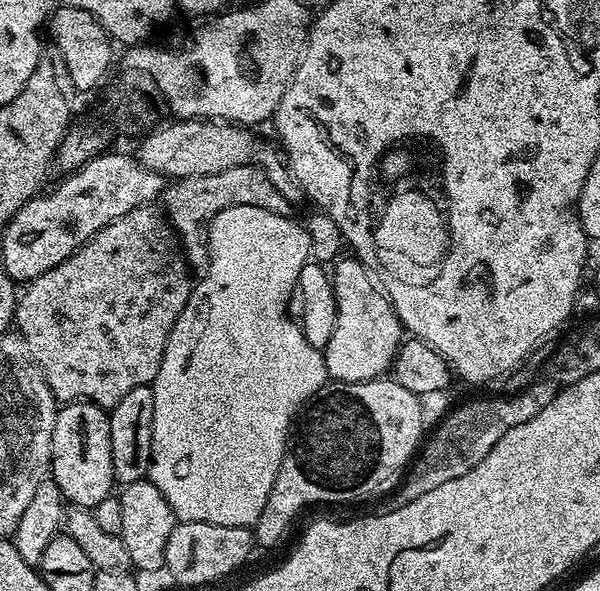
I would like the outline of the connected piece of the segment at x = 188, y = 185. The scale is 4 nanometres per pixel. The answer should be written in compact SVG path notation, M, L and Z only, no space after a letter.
M235 165L218 171L214 175L182 177L165 184L162 208L168 216L168 221L176 230L183 246L184 258L193 274L207 274L210 263L208 232L214 215L218 215L218 211L222 211L226 207L235 205L262 207L283 217L292 217L294 213L292 211L293 202L284 198L282 191L278 191L278 187L274 187L274 183L270 183L270 179L266 179L266 175L257 165Z

